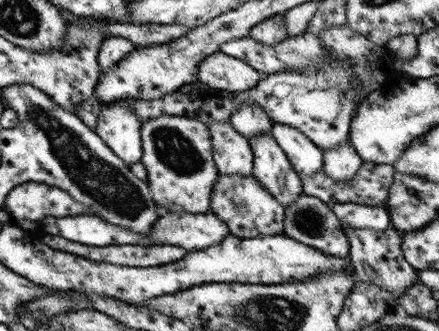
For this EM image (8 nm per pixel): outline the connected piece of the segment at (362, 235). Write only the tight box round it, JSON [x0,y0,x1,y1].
[342,225,419,297]

